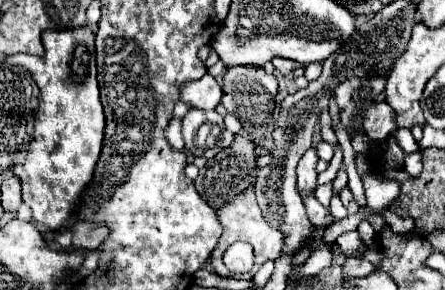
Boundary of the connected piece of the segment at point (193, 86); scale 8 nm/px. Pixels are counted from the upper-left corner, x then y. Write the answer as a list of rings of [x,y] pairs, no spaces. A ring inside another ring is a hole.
[[[206,73],[198,81],[186,83],[180,93],[180,101],[190,103],[196,109],[206,109],[206,111],[216,109],[220,99],[222,99],[222,87],[210,73]]]

